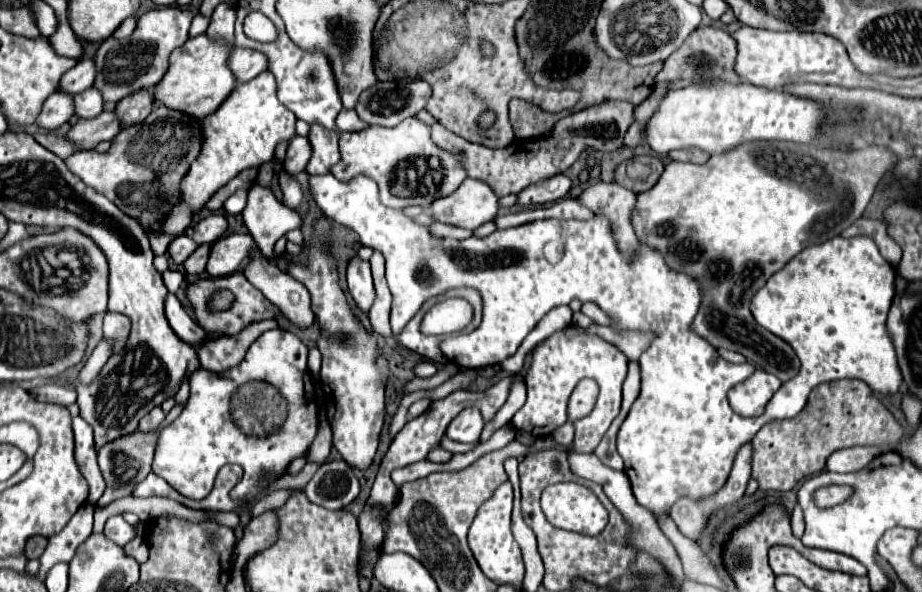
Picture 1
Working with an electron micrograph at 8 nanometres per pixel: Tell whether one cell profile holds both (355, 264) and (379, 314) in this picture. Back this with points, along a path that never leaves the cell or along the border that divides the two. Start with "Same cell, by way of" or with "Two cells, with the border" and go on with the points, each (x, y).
Two cells, with the border (368, 314), (371, 305), (374, 303), (375, 300), (374, 281), (372, 278), (372, 271), (369, 262)

